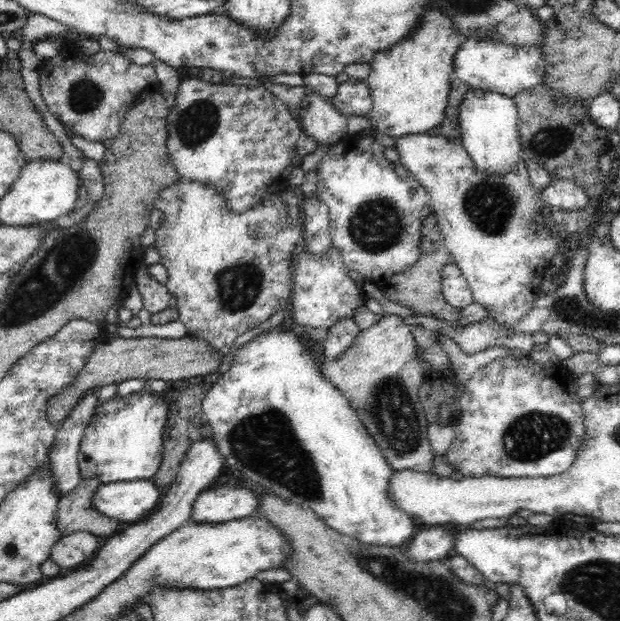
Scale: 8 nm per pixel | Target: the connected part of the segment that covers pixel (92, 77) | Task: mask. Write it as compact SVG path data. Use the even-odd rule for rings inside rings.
M69 28L67 35L60 37L65 42L64 50L57 56L37 65L40 73L40 92L50 112L69 127L71 132L91 142L103 142L117 136L124 116L143 97L157 92L160 85L153 65L139 66L131 59L115 51L98 51L86 58L78 58L80 47L70 50L69 44L76 44L78 36Z

